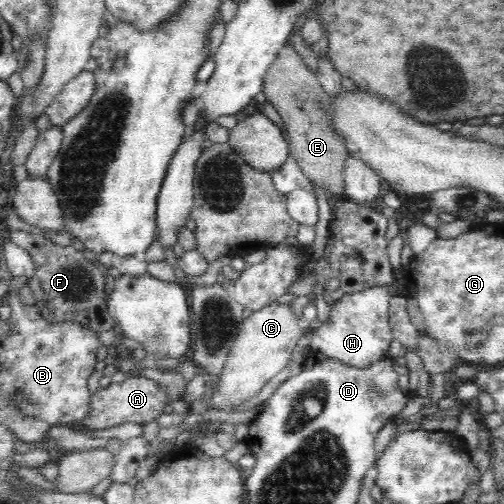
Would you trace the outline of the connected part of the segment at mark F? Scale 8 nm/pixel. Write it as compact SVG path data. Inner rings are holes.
M9 229L8 238L30 255L32 274L27 285L33 290L34 305L40 315L50 322L80 322L82 327L93 332L113 330L114 318L104 303L104 278L107 267L104 263L88 261L82 251L72 245L54 243L44 234L30 234L26 230Z

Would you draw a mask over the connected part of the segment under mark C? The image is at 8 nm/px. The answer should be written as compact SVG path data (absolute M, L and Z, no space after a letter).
M272 303L246 315L225 359L218 388L208 395L208 408L231 413L239 410L245 401L258 396L264 386L288 366L298 340L303 336L303 327L301 319L294 316L288 304Z

